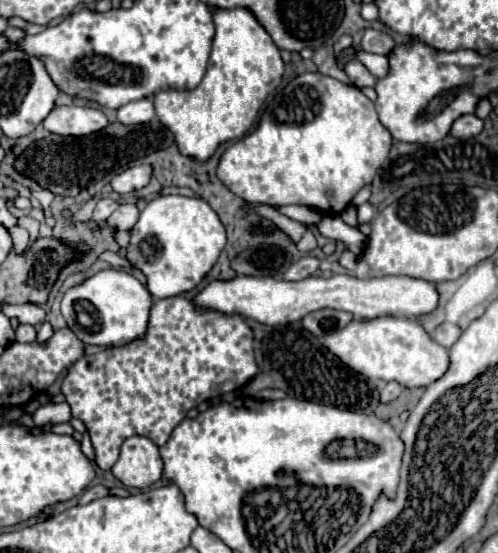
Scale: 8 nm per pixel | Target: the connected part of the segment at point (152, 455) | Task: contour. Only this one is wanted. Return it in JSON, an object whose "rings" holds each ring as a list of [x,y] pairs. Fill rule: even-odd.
{"rings":[[[128,437],[120,447],[120,457],[112,473],[126,487],[146,489],[162,475],[162,459],[158,447],[148,437]]]}

